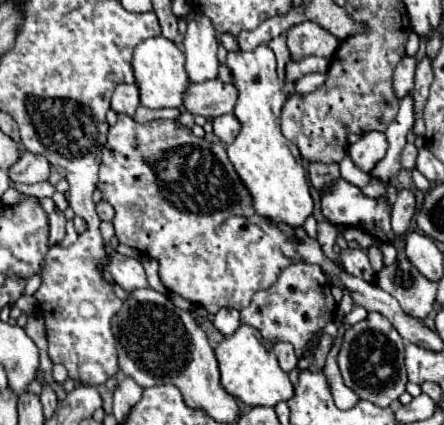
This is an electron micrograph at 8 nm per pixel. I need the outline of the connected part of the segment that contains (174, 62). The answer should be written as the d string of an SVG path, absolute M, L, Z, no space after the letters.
M158 36L144 40L134 50L134 76L140 88L140 104L146 108L180 108L184 102L184 92L190 86L188 74L184 70L184 52L168 38Z

